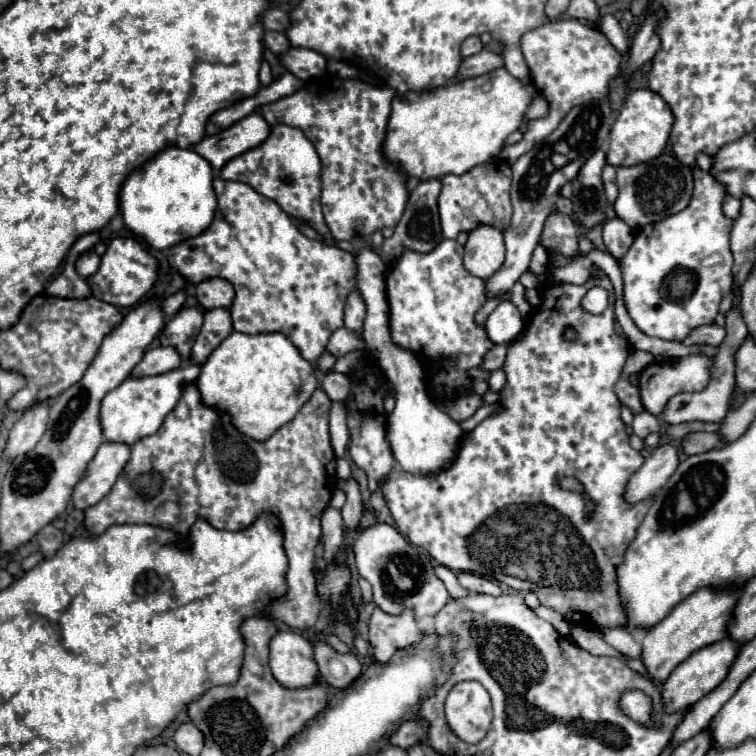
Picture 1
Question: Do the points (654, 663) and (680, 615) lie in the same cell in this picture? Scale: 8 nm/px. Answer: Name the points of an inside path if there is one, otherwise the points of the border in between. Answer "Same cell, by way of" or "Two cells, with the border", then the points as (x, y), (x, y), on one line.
Same cell, by way of (653, 654)

